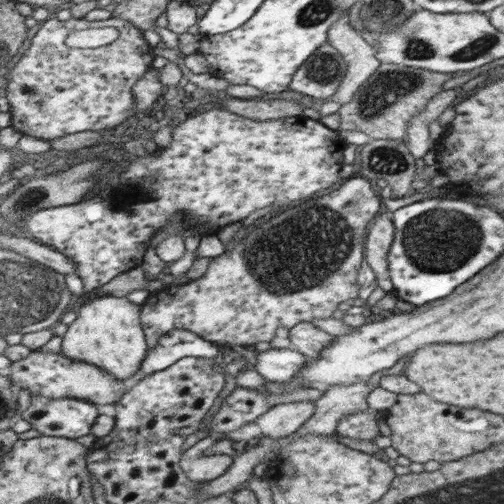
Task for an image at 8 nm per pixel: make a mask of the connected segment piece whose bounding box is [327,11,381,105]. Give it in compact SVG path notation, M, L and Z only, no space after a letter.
M346 11L346 13L344 13L344 15L328 29L327 40L330 42L332 48L336 48L336 50L340 52L346 63L346 74L344 75L342 82L340 82L336 94L328 99L338 101L342 105L354 99L354 93L358 92L358 88L368 80L368 78L375 74L376 69L378 69L381 64L378 58L376 58L375 48L368 44L357 28L352 28L348 22L350 22L350 18L348 17L348 11Z

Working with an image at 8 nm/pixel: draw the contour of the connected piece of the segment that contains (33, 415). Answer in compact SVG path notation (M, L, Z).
M32 396L30 407L19 418L46 436L76 439L90 433L98 415L96 405L84 399Z

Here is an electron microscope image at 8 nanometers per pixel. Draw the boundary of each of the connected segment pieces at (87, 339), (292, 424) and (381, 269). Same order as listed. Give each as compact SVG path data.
M96 296L88 300L87 304L81 306L78 318L68 326L68 332L63 337L61 353L72 361L82 361L88 365L96 365L98 368L110 372L116 376L116 381L128 381L142 366L147 357L149 346L146 333L142 328L143 306L134 304L124 296Z
M315 401L274 405L272 410L264 413L255 422L262 432L261 437L265 440L278 440L290 436L314 415L314 405Z
M388 211L376 215L376 218L368 226L364 251L366 264L372 268L378 286L386 293L393 290L388 268L388 251L390 251L390 245L394 239L395 226L390 216L392 214L388 214Z

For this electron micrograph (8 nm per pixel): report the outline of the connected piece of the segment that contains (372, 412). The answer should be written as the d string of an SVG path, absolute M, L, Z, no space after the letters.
M368 407L364 411L344 415L336 425L336 433L338 436L372 441L381 435L378 425L381 414L382 411Z

